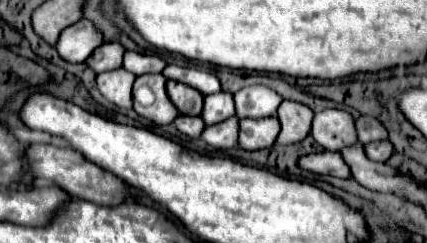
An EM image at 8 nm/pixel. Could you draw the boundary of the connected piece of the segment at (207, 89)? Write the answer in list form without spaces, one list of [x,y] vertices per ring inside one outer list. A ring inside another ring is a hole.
[[[167,65],[163,69],[165,79],[173,79],[179,83],[185,83],[197,91],[201,91],[203,95],[211,95],[221,91],[221,83],[217,79],[217,75],[203,71],[203,69],[191,69],[191,67],[179,67],[179,65]]]

